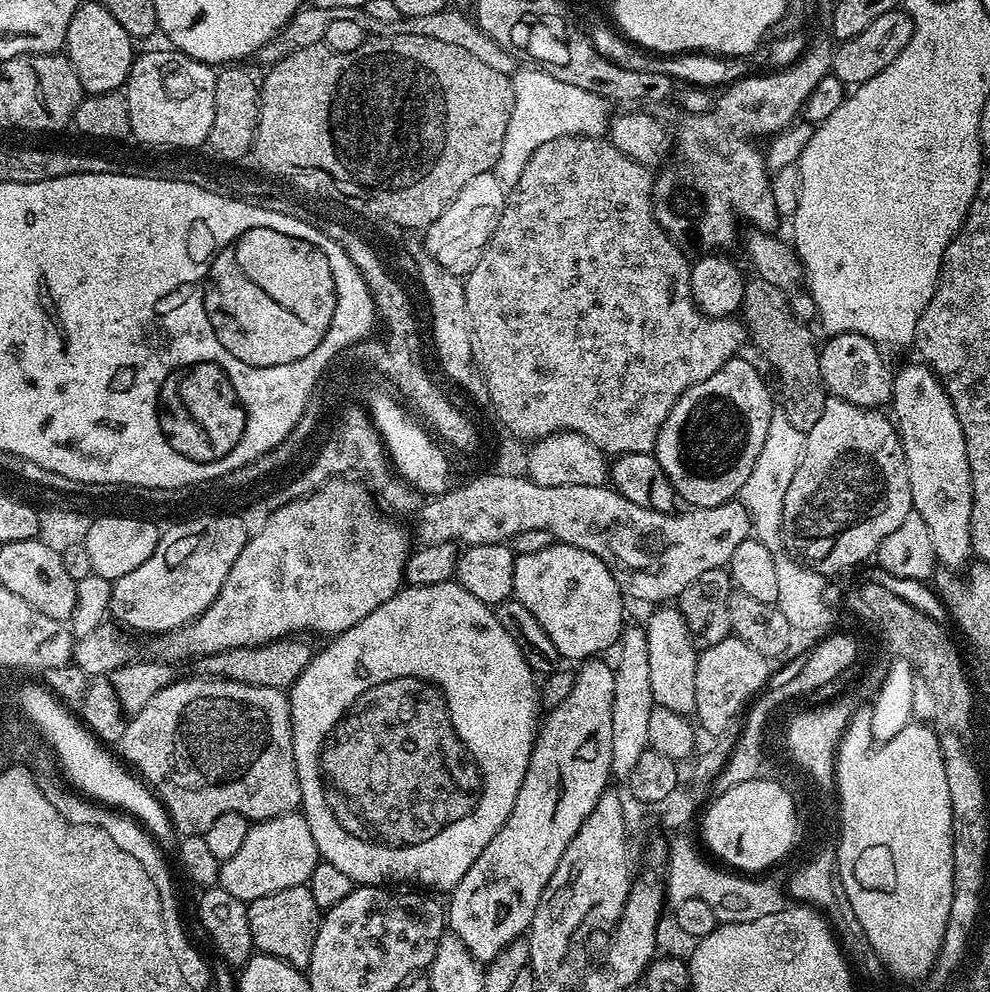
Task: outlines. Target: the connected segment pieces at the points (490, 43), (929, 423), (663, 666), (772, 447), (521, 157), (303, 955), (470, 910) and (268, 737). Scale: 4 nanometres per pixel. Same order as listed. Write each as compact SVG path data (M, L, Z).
M334 6L333 8L301 7L300 11L289 20L288 25L280 29L280 33L275 38L267 40L261 48L256 49L255 63L258 62L264 64L263 66L271 66L282 58L294 54L294 50L302 50L311 44L321 43L326 34L326 29L337 18L350 18L353 22L358 22L358 26L362 26L362 30L366 30L372 36L414 34L415 36L435 38L437 42L446 42L450 46L458 46L461 50L474 54L474 58L478 58L485 66L490 66L493 70L498 70L499 72L512 74L518 68L518 65L516 65L517 57L513 53L506 51L502 46L498 46L498 42L494 42L494 38L487 36L482 29L476 27L469 17L467 20L460 12L445 10L443 12L435 12L434 14L426 14L425 16L402 18L398 22L374 22L374 18L367 16L363 10L347 8L346 6Z
M922 362L915 363L895 371L890 406L894 408L894 422L900 434L904 458L907 462L913 511L919 514L926 523L927 529L930 530L930 542L934 546L937 561L947 569L958 570L965 567L973 555L972 535L970 534L972 476L969 474L965 435L962 434L957 412L944 390L943 383L937 379L929 366Z
M660 606L653 612L656 613L649 618L644 628L649 650L650 689L653 691L653 698L659 707L674 710L674 714L691 717L696 710L694 678L698 655L692 631L686 626L686 618L682 618L679 607Z
M783 410L773 411L770 427L766 430L766 442L762 442L754 470L750 470L750 478L746 478L738 497L739 503L748 509L748 516L752 519L751 535L762 542L766 550L777 554L785 551L782 510L786 490L790 490L790 481L794 478L794 470L798 470L798 462L802 462L805 435L802 430L798 430L798 426L793 426Z
M528 66L528 69L517 71L511 77L514 90L514 110L510 114L510 126L506 126L506 138L502 138L502 154L498 154L498 162L494 169L495 176L504 187L511 190L522 178L522 170L526 170L526 162L540 146L546 142L554 142L554 138L563 136L599 136L603 137L610 123L609 101L598 94L590 94L590 90L582 90L582 86L570 86L570 82L562 82L551 72L540 66Z
M305 885L266 894L248 904L252 947L257 953L273 956L301 970L307 969L310 954L314 954L314 938L318 938L321 915L322 910L318 902L314 902L314 894L310 894Z
M604 658L585 660L577 668L580 669L575 669L574 686L570 690L570 694L566 694L566 698L562 698L562 702L558 702L558 706L543 717L536 742L532 748L530 766L526 770L526 778L522 780L522 790L518 790L518 798L514 798L514 810L510 810L510 818L506 818L506 822L502 822L502 830L498 830L498 834L494 834L494 838L490 838L490 842L486 842L486 850L482 850L482 854L478 854L478 858L474 858L474 866L470 866L470 870L466 870L466 874L462 874L462 878L455 888L451 889L452 901L447 901L446 904L446 924L450 932L465 944L466 950L473 958L481 962L495 959L503 948L508 948L527 933L530 922L534 918L534 910L538 910L542 890L546 890L546 882L550 882L550 874L554 874L554 870L558 870L558 862L562 858L562 854L566 854L566 846L570 846L570 840L574 838L574 834L578 834L582 822L586 822L586 818L590 818L590 810L594 810L594 806L598 806L598 798L602 798L602 794L609 787L608 780L613 779L611 731L614 711L614 668L611 663L608 665Z
M191 674L185 680L173 679L171 684L158 690L138 714L134 714L126 726L126 734L122 734L118 745L119 755L124 764L134 770L145 784L156 793L157 799L164 804L172 824L181 837L203 836L206 830L210 830L210 825L214 823L214 818L222 818L222 814L242 814L250 822L269 820L275 816L281 816L287 812L297 811L301 807L300 803L300 783L298 782L298 770L294 762L294 738L292 737L292 715L288 705L288 697L281 689L267 688L266 686L250 686L242 682L233 680L214 680L211 676L201 676Z

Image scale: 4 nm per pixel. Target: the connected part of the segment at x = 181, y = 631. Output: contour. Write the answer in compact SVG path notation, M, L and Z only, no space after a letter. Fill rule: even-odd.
M337 478L330 480L316 492L311 492L309 496L302 496L299 500L291 500L290 503L267 513L266 519L260 525L260 530L251 533L242 554L238 554L234 566L230 566L230 574L226 574L226 582L222 582L222 590L216 595L214 602L210 602L207 610L192 623L177 628L175 632L161 635L159 637L161 650L169 652L172 656L199 658L215 652L225 652L235 648L253 648L259 644L269 644L272 640L292 638L297 634L308 634L304 632L325 632L328 638L335 638L341 632L351 632L355 624L359 624L362 622L362 618L366 618L366 614L370 614L370 610L378 610L386 602L390 602L390 598L394 598L394 594L401 590L406 580L404 568L408 565L410 555L408 532L398 521L383 516L376 509L376 504L372 501L374 499L373 493L363 483L360 483L361 485L351 484L348 480L351 479Z

